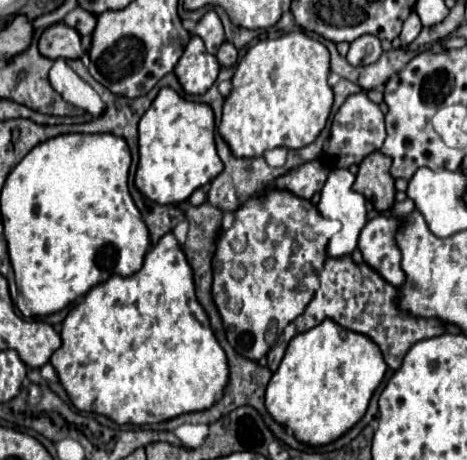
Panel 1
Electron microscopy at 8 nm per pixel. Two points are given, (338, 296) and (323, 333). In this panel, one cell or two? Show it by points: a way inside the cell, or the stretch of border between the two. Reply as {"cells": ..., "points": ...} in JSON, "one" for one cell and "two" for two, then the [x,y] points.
{"cells":"two","points":[[272,372],[277,371],[279,368],[283,355],[287,350],[287,345],[289,345],[295,335],[316,327],[325,319],[332,319],[344,329]]}

